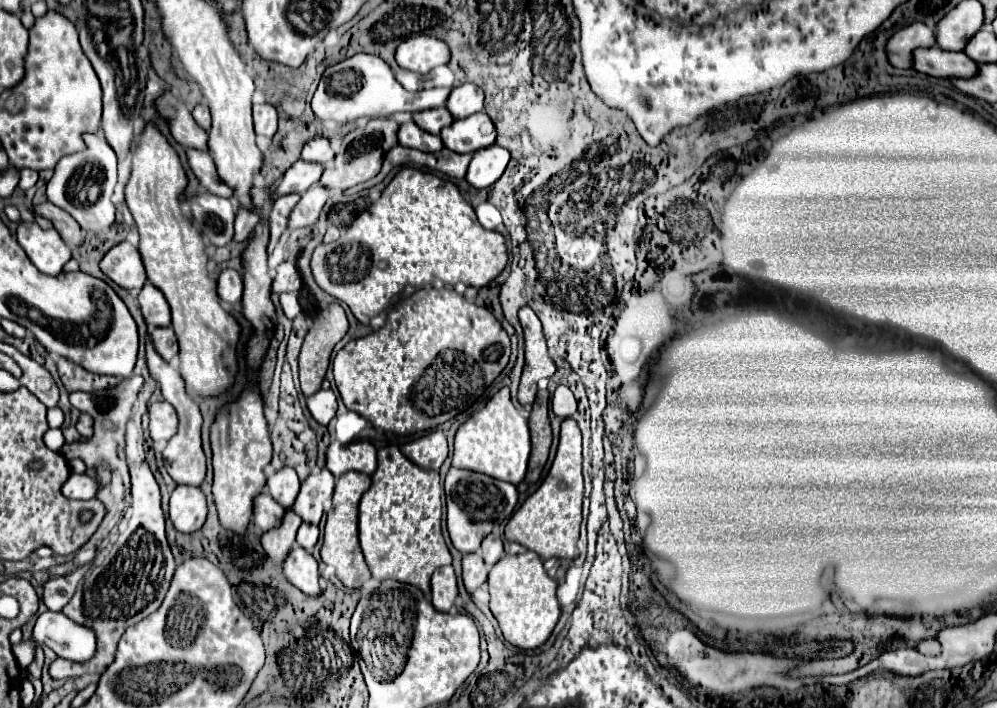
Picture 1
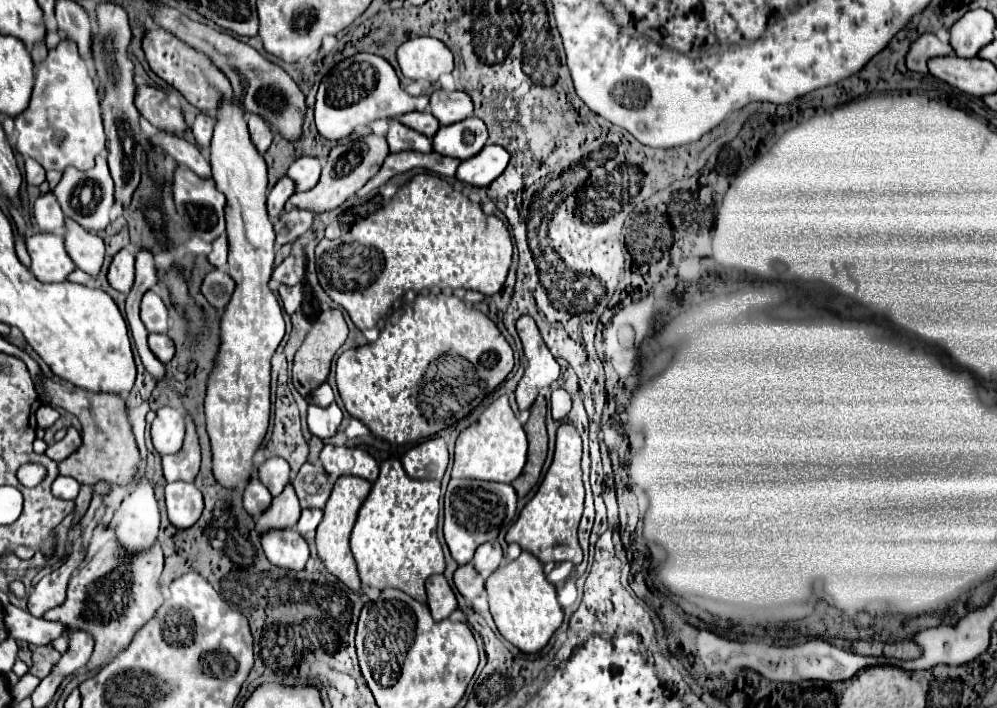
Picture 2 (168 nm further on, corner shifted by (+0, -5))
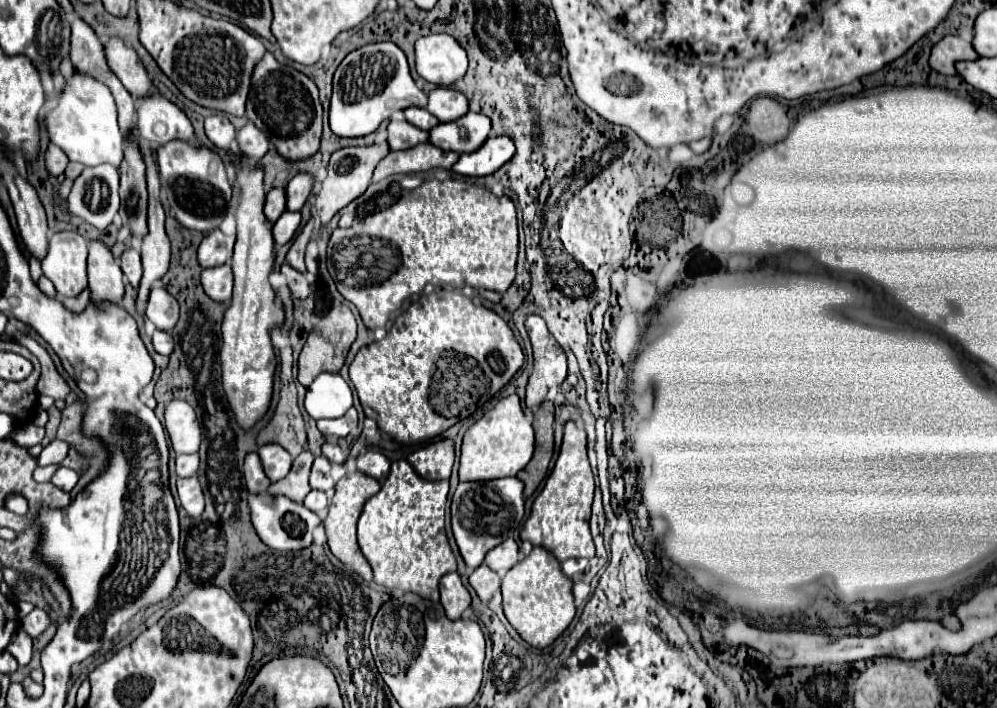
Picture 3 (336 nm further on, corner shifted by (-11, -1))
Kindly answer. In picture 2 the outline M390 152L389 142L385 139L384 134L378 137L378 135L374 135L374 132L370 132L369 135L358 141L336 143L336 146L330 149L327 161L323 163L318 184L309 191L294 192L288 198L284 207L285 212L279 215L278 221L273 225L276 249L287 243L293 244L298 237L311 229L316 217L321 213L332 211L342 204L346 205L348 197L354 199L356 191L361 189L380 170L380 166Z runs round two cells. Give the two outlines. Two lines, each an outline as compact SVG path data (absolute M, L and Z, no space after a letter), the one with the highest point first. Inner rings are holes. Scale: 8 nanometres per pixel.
M370 132L369 135L358 141L336 143L336 146L330 149L327 161L323 163L318 184L309 191L294 192L285 204L285 212L301 209L311 211L318 217L325 211L332 211L342 204L346 205L348 203L346 199L348 197L354 199L356 191L361 189L380 170L380 166L390 152L389 142L385 139L384 134L378 137L378 135L374 135L374 132Z
M293 209L279 215L278 221L273 225L275 231L276 249L285 244L293 244L298 237L304 235L316 221L315 214L311 211Z

